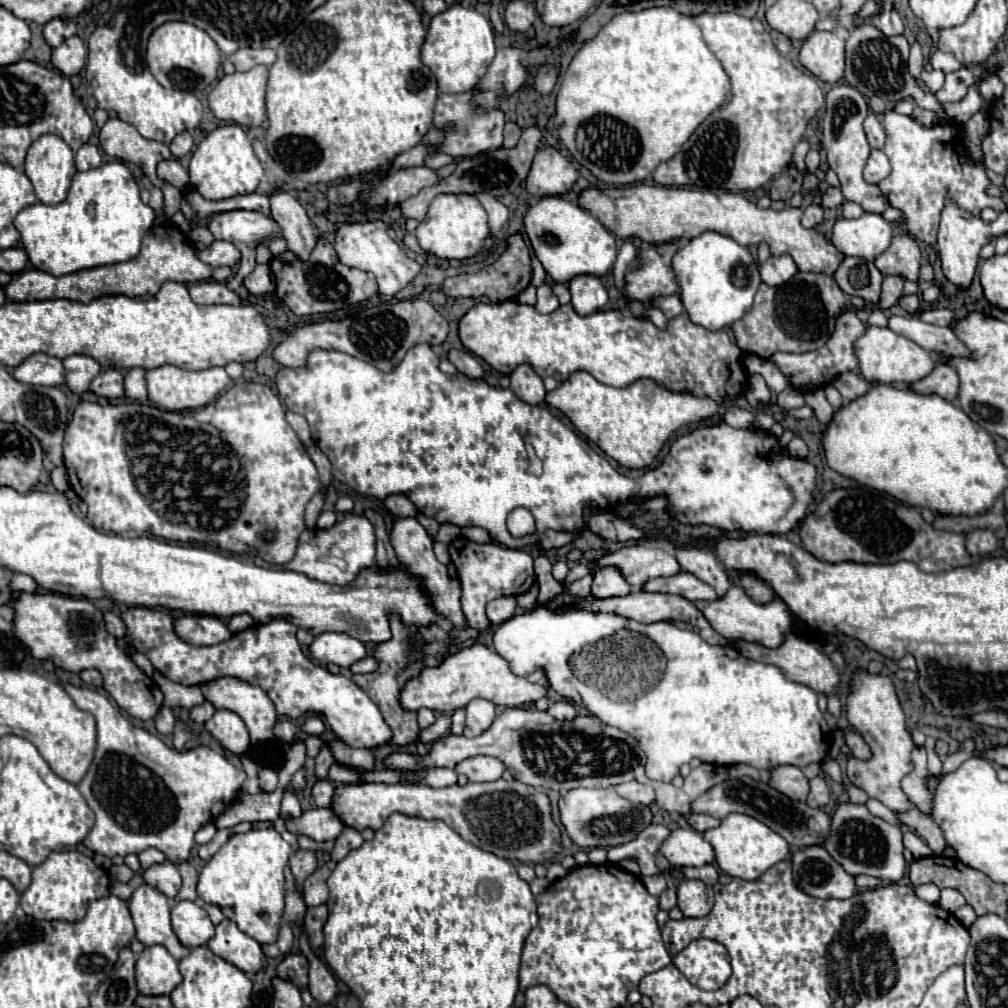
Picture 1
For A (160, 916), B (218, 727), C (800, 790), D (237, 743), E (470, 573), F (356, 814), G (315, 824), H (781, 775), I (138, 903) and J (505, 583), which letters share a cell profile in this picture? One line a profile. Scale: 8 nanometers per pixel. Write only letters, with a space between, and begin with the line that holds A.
A I
B D
C H
E J
F
G

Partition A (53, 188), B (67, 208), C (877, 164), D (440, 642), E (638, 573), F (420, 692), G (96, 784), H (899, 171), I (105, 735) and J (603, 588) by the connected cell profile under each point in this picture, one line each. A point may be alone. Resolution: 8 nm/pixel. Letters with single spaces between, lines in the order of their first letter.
A
B
C
D
E
F
G I
H
J

